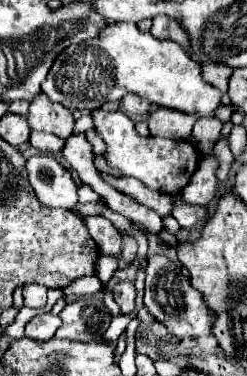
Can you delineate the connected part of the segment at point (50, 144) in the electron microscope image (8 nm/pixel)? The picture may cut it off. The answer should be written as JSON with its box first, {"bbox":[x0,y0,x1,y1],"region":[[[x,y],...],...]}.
{"bbox":[30,132,64,154],"region":[[[30,132],[30,144],[44,154],[60,154],[64,148],[64,140],[54,136],[54,134],[46,134],[46,132]]]}

